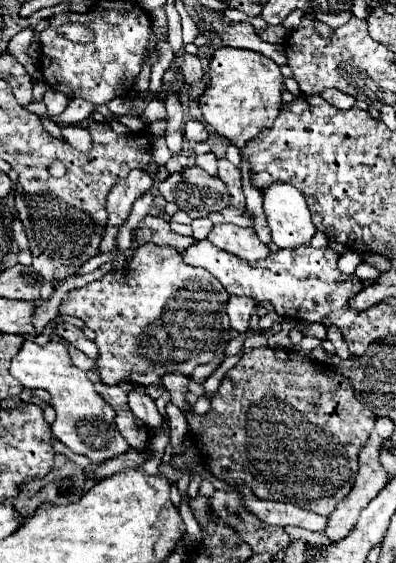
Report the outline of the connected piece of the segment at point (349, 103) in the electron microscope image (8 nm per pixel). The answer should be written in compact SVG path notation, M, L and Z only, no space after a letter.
M334 88L324 90L320 96L322 96L326 102L330 102L334 108L338 108L338 110L348 110L348 108L354 108L354 106L356 106L356 100L354 100L354 98L350 98L348 94L344 94L344 92L340 92L340 90L334 90Z

